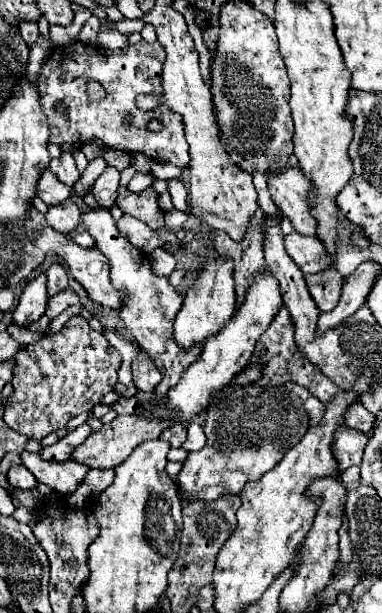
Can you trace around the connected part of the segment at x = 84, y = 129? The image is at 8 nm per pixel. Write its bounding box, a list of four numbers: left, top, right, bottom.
[38,42,188,166]

